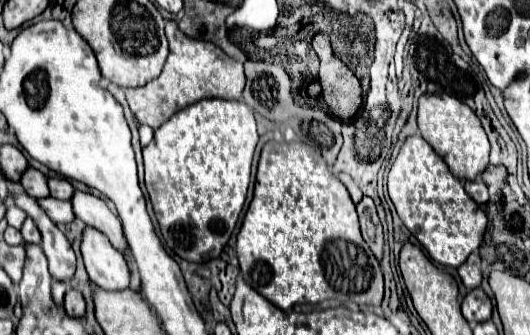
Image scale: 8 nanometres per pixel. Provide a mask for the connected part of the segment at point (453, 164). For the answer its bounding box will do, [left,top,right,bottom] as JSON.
[417,94,489,180]

